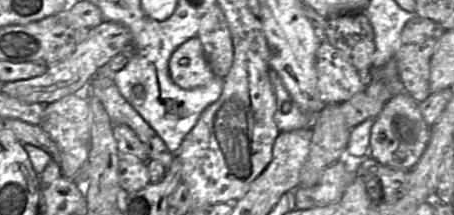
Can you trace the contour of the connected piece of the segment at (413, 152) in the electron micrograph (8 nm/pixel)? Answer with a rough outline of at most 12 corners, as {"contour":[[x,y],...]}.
{"contour":[[408,93],[375,119],[369,154],[411,171],[431,127]]}

